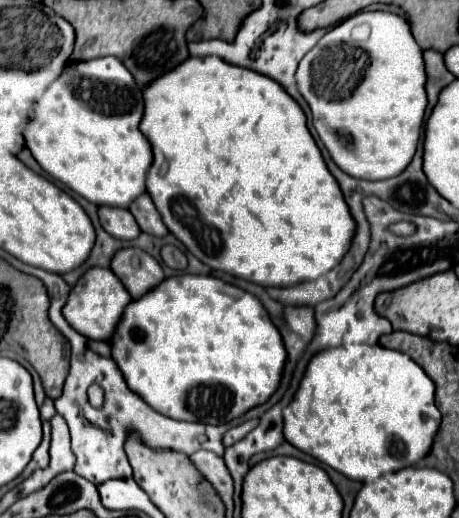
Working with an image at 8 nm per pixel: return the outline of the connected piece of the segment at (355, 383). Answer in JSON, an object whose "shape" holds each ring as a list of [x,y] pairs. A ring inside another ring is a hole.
{"shape":[[[332,343],[328,349],[322,349],[322,351],[318,351],[312,359],[310,359],[310,363],[308,363],[308,367],[306,367],[306,371],[304,371],[304,377],[302,377],[302,381],[300,381],[300,387],[298,387],[298,391],[294,393],[294,397],[292,397],[292,401],[290,401],[290,405],[288,405],[288,409],[286,409],[286,415],[284,415],[284,439],[288,441],[288,443],[292,443],[296,449],[300,449],[302,453],[308,453],[308,455],[312,455],[314,459],[318,459],[320,463],[326,463],[326,465],[330,465],[332,469],[336,469],[338,473],[342,473],[342,475],[346,475],[346,477],[350,477],[350,479],[354,479],[354,481],[366,481],[366,479],[372,479],[372,477],[380,477],[382,473],[390,473],[390,471],[400,471],[402,467],[408,467],[408,465],[414,465],[414,463],[418,463],[428,451],[430,451],[430,447],[432,447],[432,439],[434,439],[434,435],[436,435],[436,431],[438,431],[438,427],[440,427],[440,411],[436,409],[436,405],[434,405],[434,383],[432,383],[432,379],[428,379],[428,375],[406,355],[406,353],[400,353],[400,351],[394,351],[394,349],[386,349],[386,347],[380,347],[380,345],[361,345],[361,344],[370,344],[370,343],[344,343],[345,347],[338,347],[343,345],[336,345],[336,343]]]}

